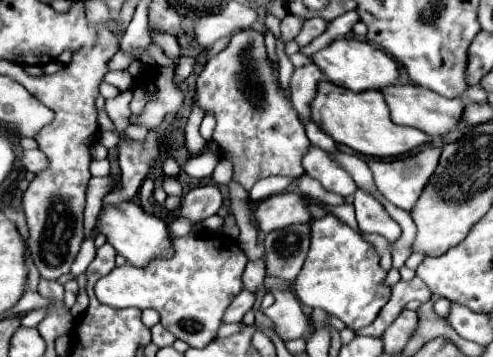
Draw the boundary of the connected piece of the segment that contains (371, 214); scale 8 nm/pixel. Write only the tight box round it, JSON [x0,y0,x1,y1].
[354,189,402,243]

